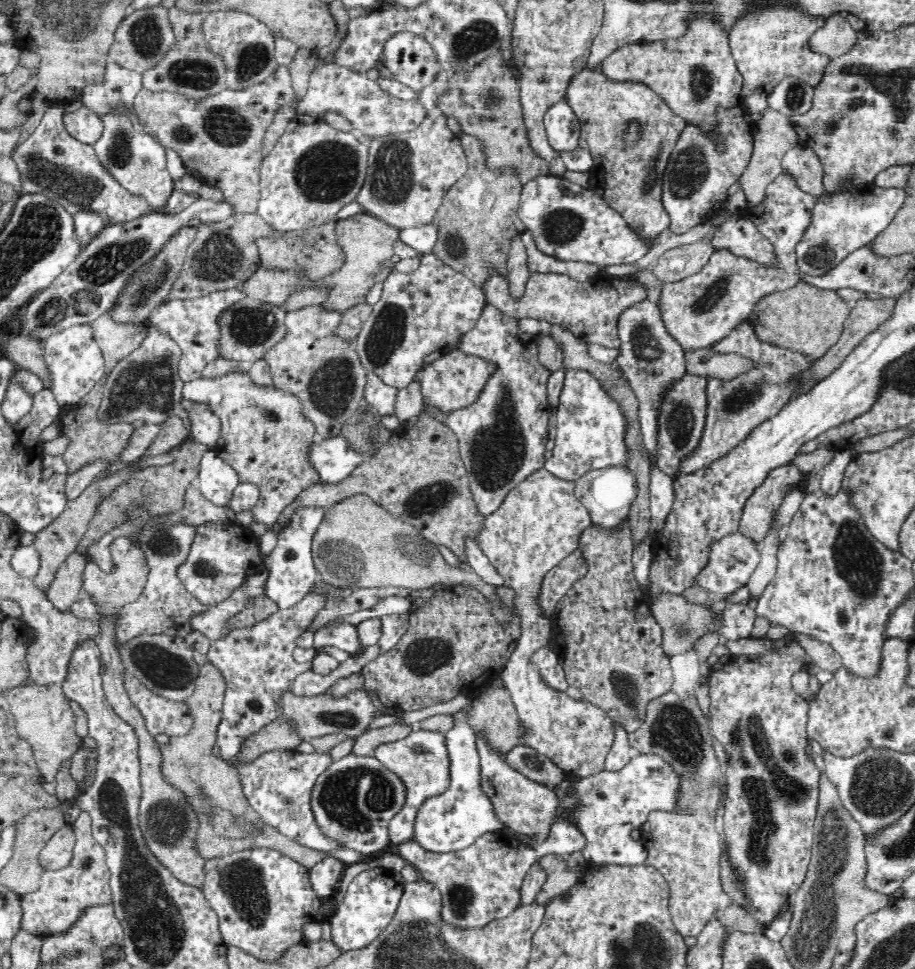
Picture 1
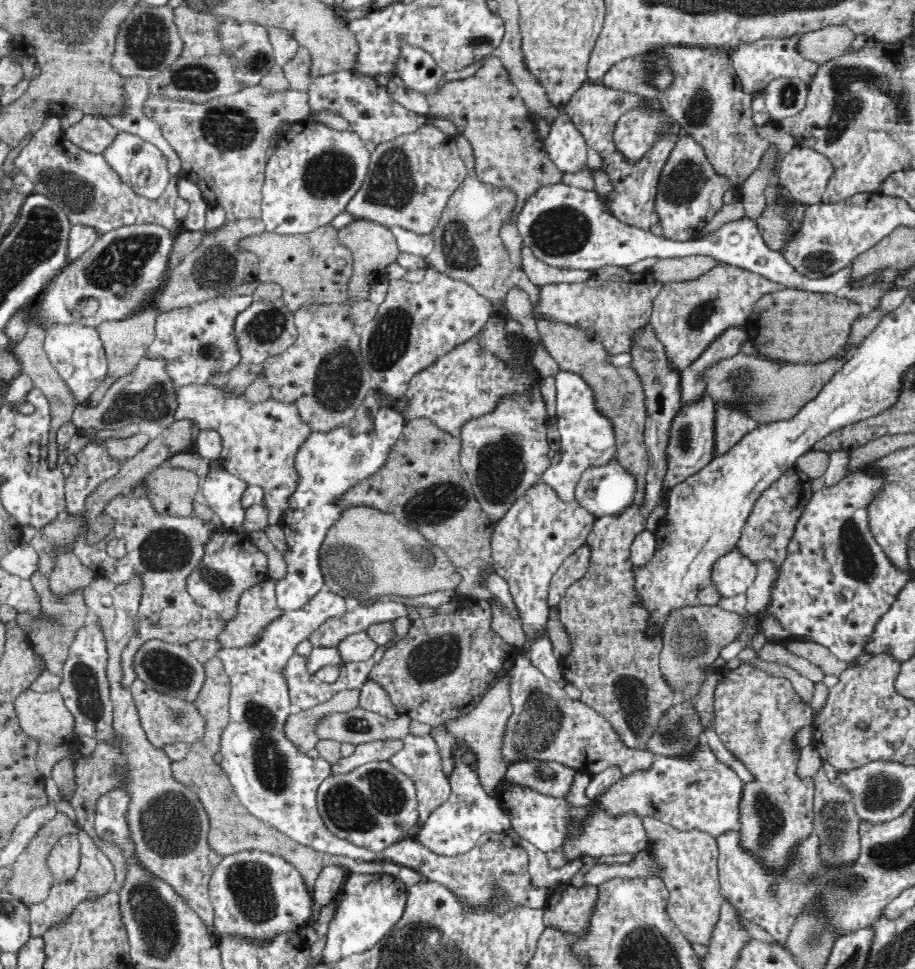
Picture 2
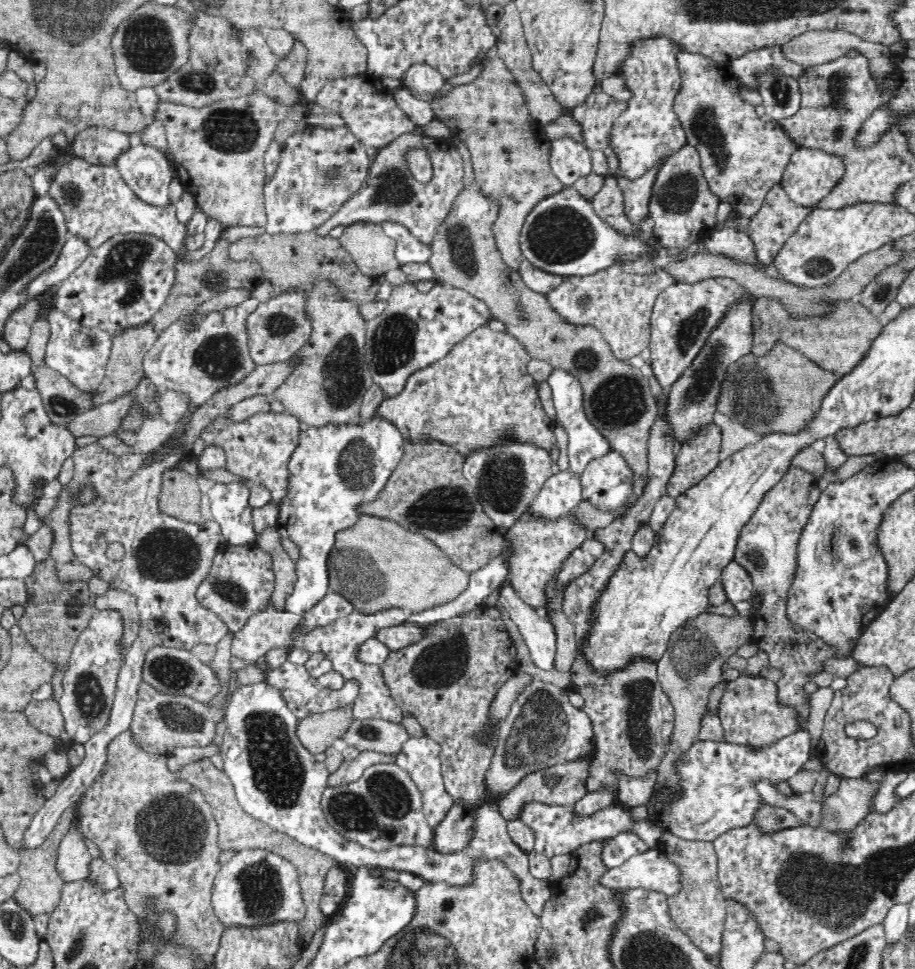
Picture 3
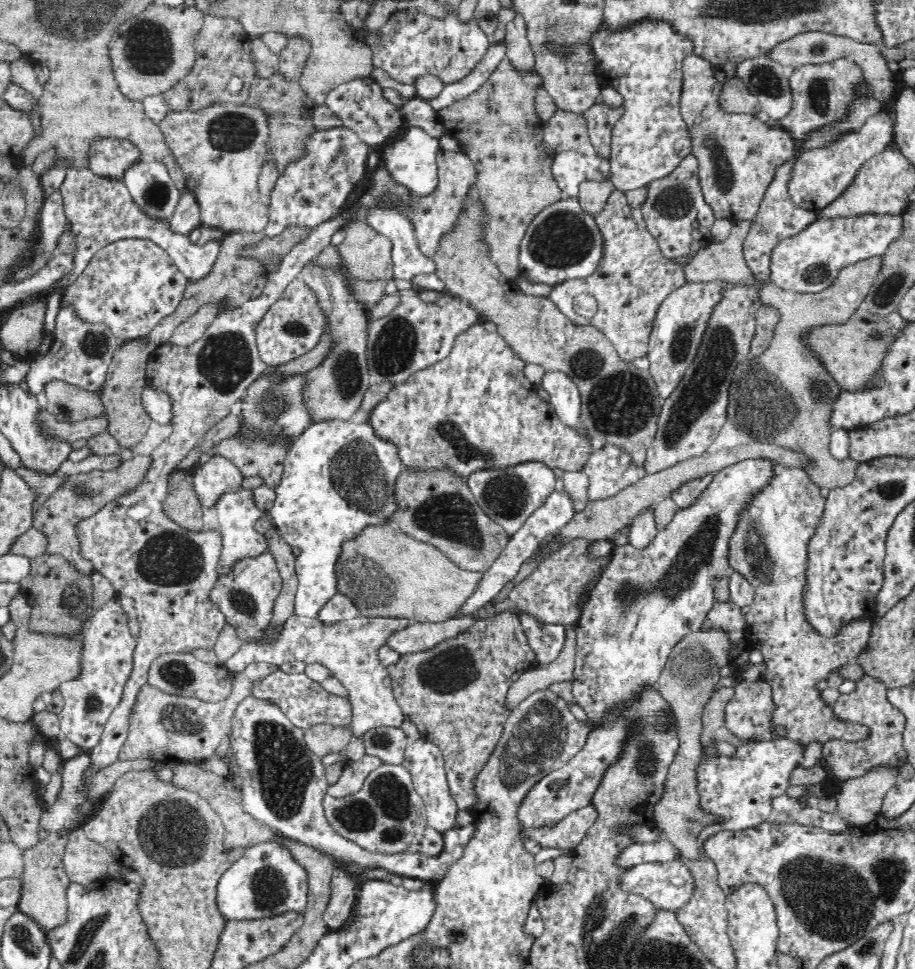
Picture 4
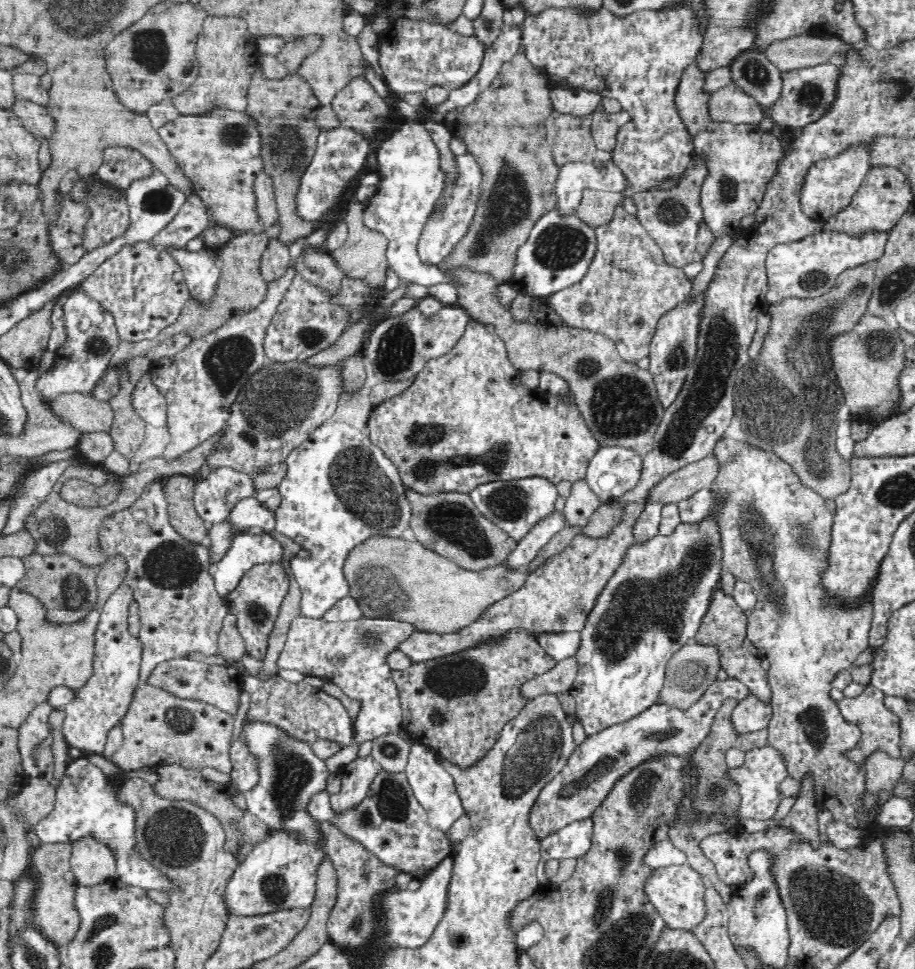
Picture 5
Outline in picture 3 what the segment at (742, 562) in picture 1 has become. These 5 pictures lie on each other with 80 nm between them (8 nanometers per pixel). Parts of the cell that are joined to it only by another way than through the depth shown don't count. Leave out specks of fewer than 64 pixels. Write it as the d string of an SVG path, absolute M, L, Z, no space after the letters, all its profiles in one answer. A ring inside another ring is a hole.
M737 560L728 562L728 566L720 574L720 581L724 585L727 601L730 603L748 601L754 592L752 579L753 576L750 576L750 572L746 571L746 568L741 566Z

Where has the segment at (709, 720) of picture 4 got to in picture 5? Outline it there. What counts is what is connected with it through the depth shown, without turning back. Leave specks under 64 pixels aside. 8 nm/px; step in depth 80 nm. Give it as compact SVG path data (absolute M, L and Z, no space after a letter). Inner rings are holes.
M728 698L720 710L716 712L712 724L710 724L710 732L708 736L700 742L698 750L693 756L693 763L697 770L697 783L695 784L696 790L694 790L694 799L691 800L691 808L697 812L697 814L725 814L725 816L731 816L735 820L736 824L732 824L730 828L739 825L738 806L740 806L739 788L730 781L730 777L726 775L726 752L730 748L738 748L742 752L752 750L752 748L764 748L767 744L768 729L762 729L754 733L736 733L734 728L731 728L731 710L732 706L736 703L734 698Z

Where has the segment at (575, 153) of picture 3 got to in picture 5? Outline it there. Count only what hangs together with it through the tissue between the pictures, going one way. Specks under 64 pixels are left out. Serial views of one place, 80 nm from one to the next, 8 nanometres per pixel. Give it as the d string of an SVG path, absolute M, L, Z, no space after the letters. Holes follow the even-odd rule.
M580 161L564 163L555 183L555 208L565 216L572 216L577 214L584 189L618 192L624 196L625 182L614 162L603 166L593 163L590 167Z

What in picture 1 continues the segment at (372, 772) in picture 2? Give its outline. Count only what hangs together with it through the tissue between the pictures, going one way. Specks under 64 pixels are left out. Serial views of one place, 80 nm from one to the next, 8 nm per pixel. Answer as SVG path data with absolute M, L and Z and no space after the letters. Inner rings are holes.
M351 753L330 766L315 779L309 808L319 832L339 848L352 848L369 858L388 850L388 822L402 807L404 785L376 757L354 757Z

